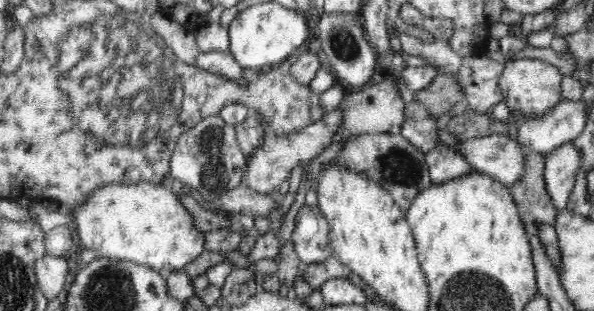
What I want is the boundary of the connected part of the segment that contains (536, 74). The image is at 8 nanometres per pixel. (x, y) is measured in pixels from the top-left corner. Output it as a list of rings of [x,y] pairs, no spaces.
[[[519,59],[505,62],[499,85],[510,111],[521,111],[522,118],[541,117],[561,101],[562,74],[557,68],[539,59]]]

